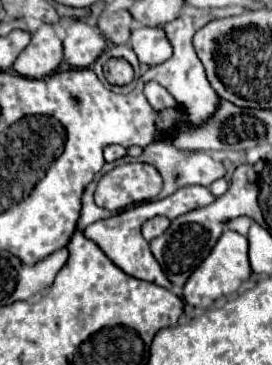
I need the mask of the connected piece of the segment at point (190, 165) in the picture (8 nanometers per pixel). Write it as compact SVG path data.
M157 140L157 142L149 144L147 148L143 148L143 154L137 160L155 166L157 172L161 174L161 178L163 178L163 190L161 190L159 198L171 196L173 192L177 192L179 188L189 186L189 184L209 186L217 178L225 176L225 166L221 162L215 162L207 152L183 152L183 150L175 148L173 144L169 144L165 140Z

